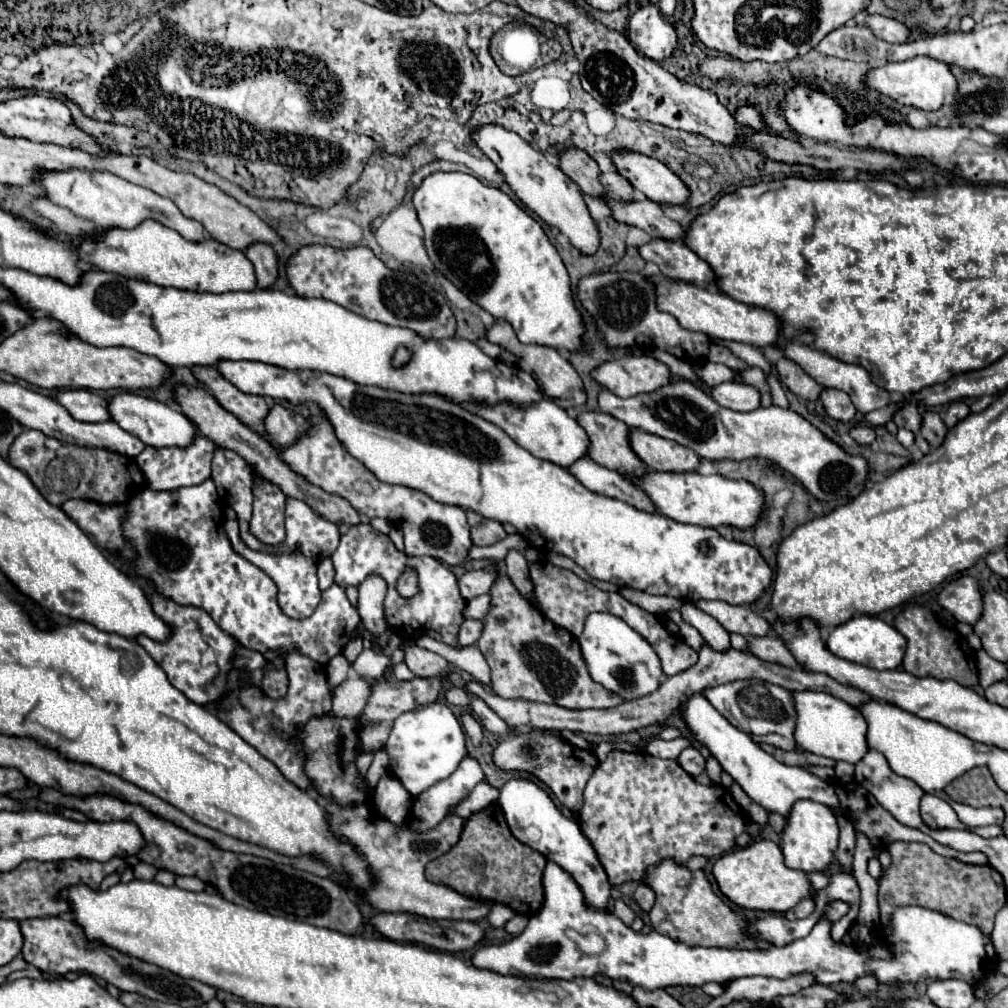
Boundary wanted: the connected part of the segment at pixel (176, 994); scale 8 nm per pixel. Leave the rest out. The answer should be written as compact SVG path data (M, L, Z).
M68 916L34 918L28 922L20 922L20 932L24 934L24 946L22 946L24 960L46 974L62 976L68 972L84 972L84 974L98 976L98 978L106 980L108 984L116 986L122 992L136 992L150 1000L172 1002L172 1004L180 1004L180 1006L200 1006L202 1002L208 1002L216 994L216 988L212 988L204 982L186 980L178 974L172 974L170 970L156 966L156 964L144 962L144 960L128 956L112 946L106 946L104 942L88 940L82 926L78 926L76 920L68 918Z

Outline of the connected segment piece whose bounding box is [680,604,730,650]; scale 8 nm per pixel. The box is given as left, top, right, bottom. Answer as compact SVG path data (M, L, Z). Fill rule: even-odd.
M684 604L680 612L682 612L682 618L702 634L702 638L706 640L708 646L712 646L714 650L730 648L728 632L712 616L708 616L700 608L696 608L694 604Z

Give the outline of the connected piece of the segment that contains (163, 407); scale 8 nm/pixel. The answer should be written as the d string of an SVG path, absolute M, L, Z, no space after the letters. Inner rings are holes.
M120 392L108 398L108 412L110 418L122 428L128 430L132 436L140 438L148 446L164 448L164 446L188 446L196 436L196 426L174 406L164 402L140 396L136 392Z

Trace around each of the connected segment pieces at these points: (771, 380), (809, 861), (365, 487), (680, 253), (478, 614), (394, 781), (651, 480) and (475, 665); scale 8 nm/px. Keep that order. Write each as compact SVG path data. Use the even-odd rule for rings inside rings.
M774 374L768 376L768 386L770 386L770 390L772 390L772 402L774 402L776 406L780 406L780 408L788 408L790 404L788 404L786 392L784 392L782 384L778 382L778 378L776 378Z
M798 800L790 814L782 832L782 854L788 868L796 868L802 872L826 870L826 866L834 860L834 850L838 846L838 824L832 810L820 802Z
M320 410L320 422L312 424L308 428L308 434L296 442L296 446L276 446L282 462L288 464L290 470L306 478L310 484L346 498L358 514L364 514L368 518L386 518L394 526L398 526L404 532L404 544L406 554L410 556L434 556L440 562L446 562L450 566L462 564L468 550L472 548L470 542L470 528L466 520L466 512L460 506L450 506L432 500L428 494L420 490L412 490L408 486L390 486L380 482L378 478L372 478L372 472L356 458L344 450L340 440L334 434L334 426L328 422L328 416Z
M654 238L648 244L638 246L640 256L646 262L654 262L660 272L670 280L696 282L702 286L714 284L714 274L704 260L700 260L684 242Z
M484 594L484 596L476 596L472 600L466 602L466 608L464 608L464 618L482 618L486 612L488 612L488 606L490 606L490 594Z
M384 774L374 788L374 806L390 822L404 824L412 806L412 796L408 794L408 790L404 790L404 786L400 786L398 778Z
M648 470L648 478L640 482L640 478L628 478L636 484L656 506L656 510L676 522L696 524L716 528L720 524L730 524L736 528L750 528L756 524L760 516L760 508L764 502L762 492L744 480L728 480L720 474L702 476L698 472L658 472Z
M418 638L416 644L420 648L426 648L430 652L436 652L444 658L448 658L448 662L460 670L466 670L474 680L490 686L490 668L482 656L482 652L476 646L466 646L466 648L452 648L452 646L444 646L442 642L436 642L434 638Z

